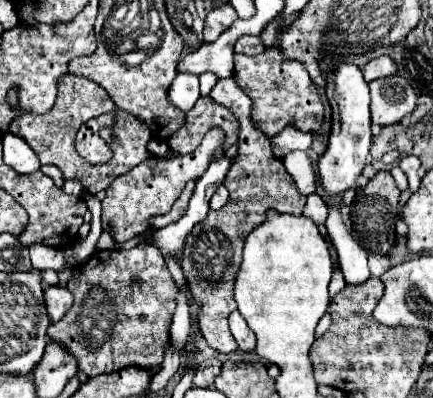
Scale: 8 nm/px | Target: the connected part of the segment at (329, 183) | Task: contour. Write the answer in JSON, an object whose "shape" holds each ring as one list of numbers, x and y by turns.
{"shape":[[338,64,326,80,326,96,332,106,332,132,324,156,318,160,320,180,328,194,338,194,344,190,356,190,358,178,362,176,366,158,370,154,370,96,368,82,354,64]]}

